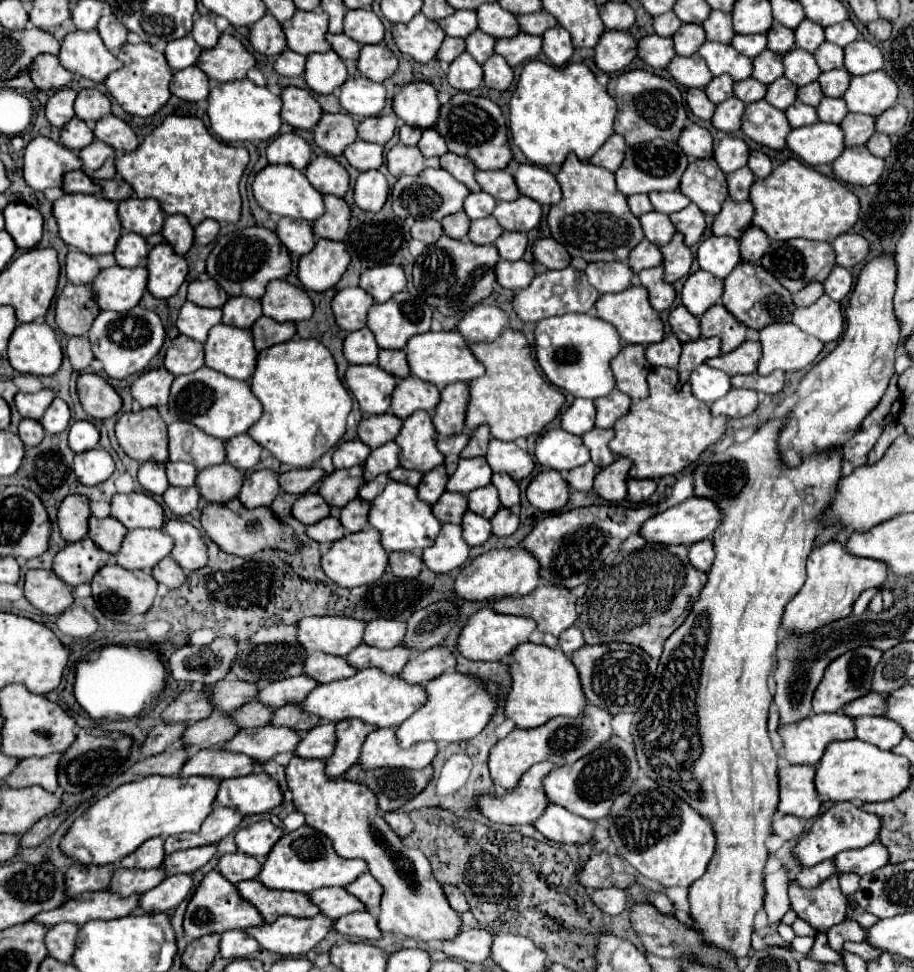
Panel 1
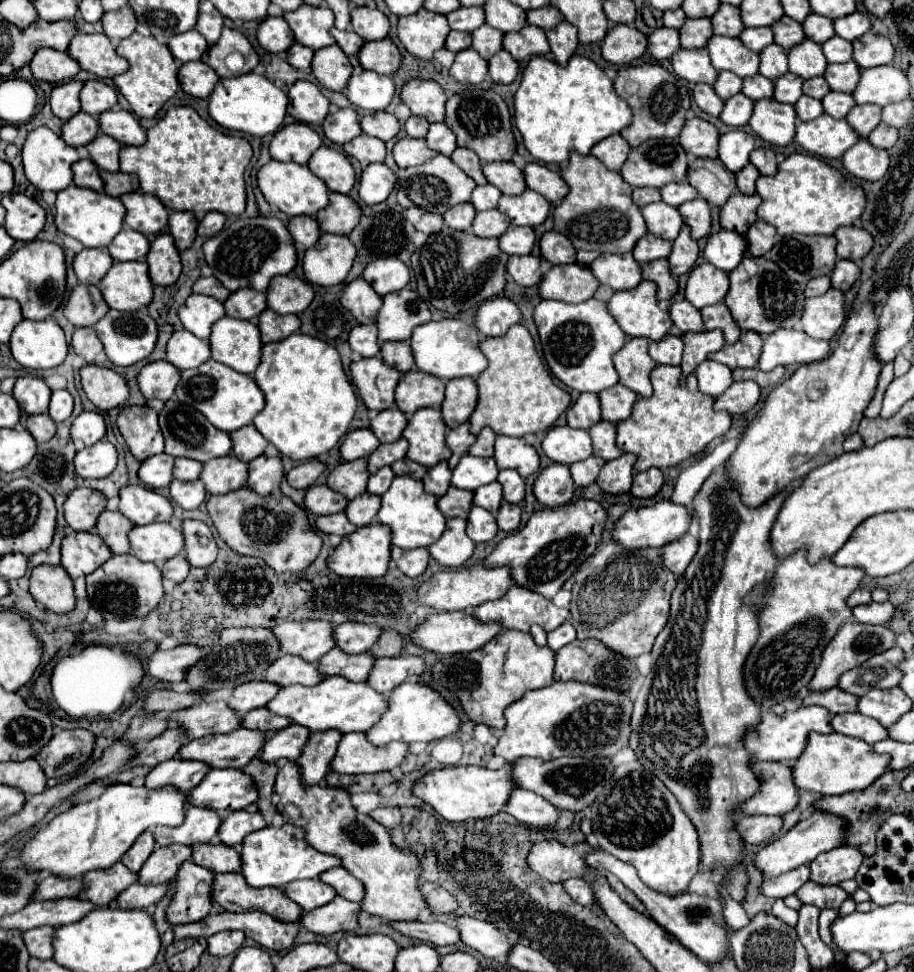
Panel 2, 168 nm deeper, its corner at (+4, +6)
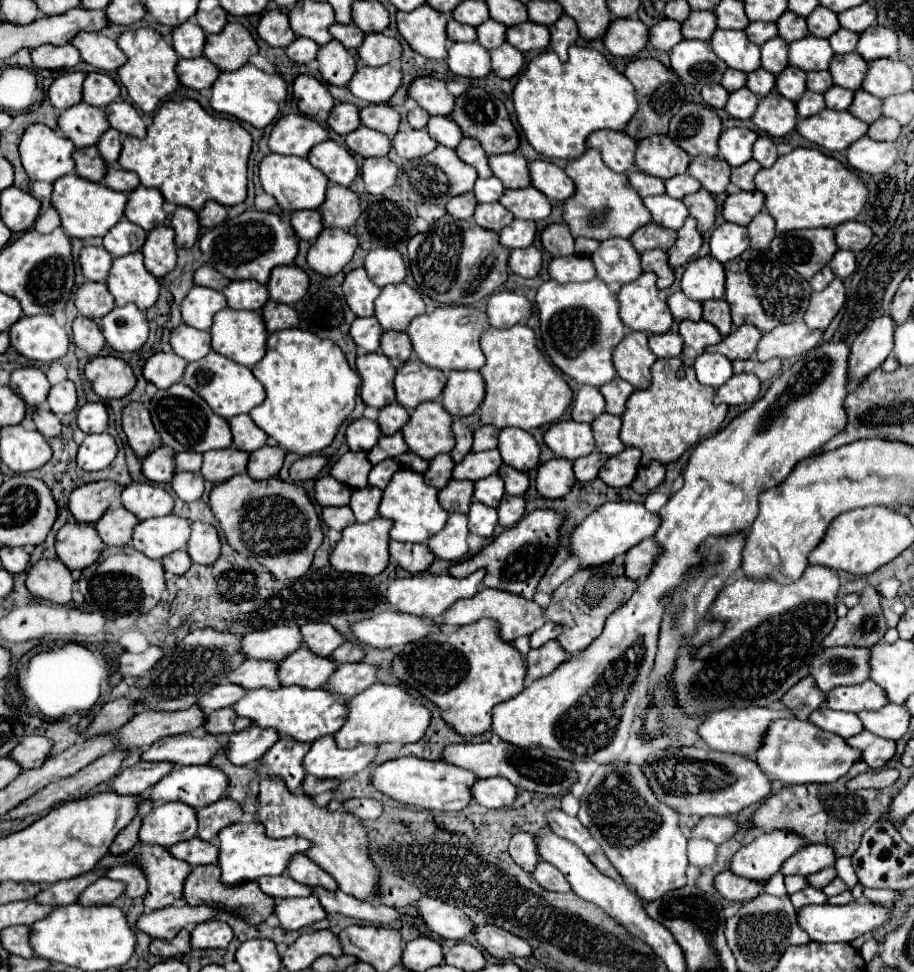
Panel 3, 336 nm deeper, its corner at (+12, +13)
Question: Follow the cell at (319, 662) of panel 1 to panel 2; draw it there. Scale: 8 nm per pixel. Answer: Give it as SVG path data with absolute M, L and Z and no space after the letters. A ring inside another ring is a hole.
M280 656L266 668L266 680L276 686L314 686L322 680L322 674L316 670L316 664L304 662L296 656Z

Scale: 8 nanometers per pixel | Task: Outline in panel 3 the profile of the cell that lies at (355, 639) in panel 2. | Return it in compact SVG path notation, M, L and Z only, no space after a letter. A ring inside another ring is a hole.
M306 623L302 625L302 633L306 639L306 647L322 657L330 657L332 651L340 647L340 643L348 641L346 635L342 635L328 623Z

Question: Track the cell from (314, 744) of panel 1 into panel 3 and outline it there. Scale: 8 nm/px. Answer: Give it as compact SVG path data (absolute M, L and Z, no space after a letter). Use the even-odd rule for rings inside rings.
M248 727L240 733L232 733L228 737L226 755L234 765L246 765L254 759L260 759L272 743L276 743L276 731L264 731L264 727Z

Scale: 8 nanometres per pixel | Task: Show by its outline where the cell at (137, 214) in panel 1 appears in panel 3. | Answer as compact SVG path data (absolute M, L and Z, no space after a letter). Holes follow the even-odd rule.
M140 185L136 187L136 191L128 193L128 207L124 209L124 215L128 221L140 225L144 231L150 231L166 219L162 205L164 197L160 195L160 191Z

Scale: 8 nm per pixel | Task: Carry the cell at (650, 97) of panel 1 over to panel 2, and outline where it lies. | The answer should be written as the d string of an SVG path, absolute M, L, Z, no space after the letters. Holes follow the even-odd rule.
M658 64L628 66L618 70L614 88L632 106L634 120L628 128L624 128L624 132L620 132L622 138L632 148L640 146L650 138L678 138L686 120L686 112L690 110L690 104L692 104L690 88L686 86L686 82L682 82L682 78L670 74L666 68Z

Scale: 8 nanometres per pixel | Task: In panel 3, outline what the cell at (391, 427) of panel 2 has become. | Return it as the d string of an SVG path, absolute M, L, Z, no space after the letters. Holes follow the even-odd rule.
M390 403L388 407L380 409L380 415L378 415L380 431L384 435L392 435L392 433L396 433L396 431L400 431L404 427L408 417L410 417L408 409L404 409L400 403Z

